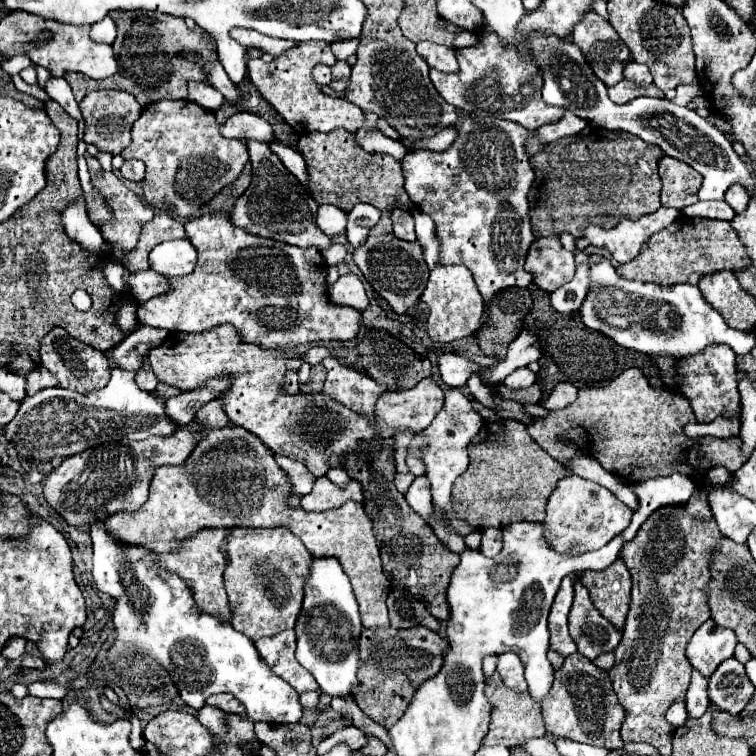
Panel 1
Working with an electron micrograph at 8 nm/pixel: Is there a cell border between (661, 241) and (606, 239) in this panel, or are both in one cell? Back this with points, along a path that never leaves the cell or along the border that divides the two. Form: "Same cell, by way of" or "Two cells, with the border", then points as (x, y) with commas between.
Two cells, with the border (620, 263), (631, 262), (639, 258), (640, 254), (643, 254), (644, 246), (647, 246), (652, 234), (669, 226), (681, 215)

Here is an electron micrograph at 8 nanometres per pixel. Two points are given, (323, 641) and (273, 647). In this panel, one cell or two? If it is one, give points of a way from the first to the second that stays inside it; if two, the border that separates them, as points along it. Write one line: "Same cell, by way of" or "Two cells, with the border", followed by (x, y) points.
Two cells, with the border (295, 629), (297, 636), (296, 658), (316, 679), (319, 689)

